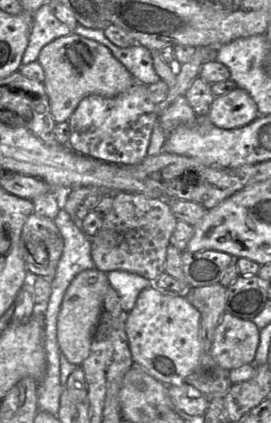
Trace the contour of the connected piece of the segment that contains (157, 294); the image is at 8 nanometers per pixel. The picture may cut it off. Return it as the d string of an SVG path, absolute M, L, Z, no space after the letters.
M154 282L138 295L125 325L134 365L165 385L178 385L197 368L202 354L201 316L184 294L164 293Z

